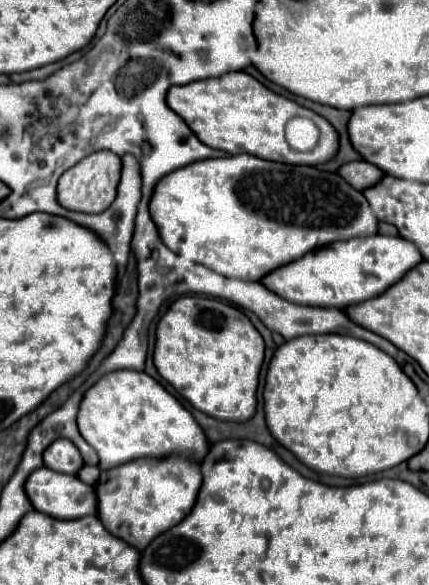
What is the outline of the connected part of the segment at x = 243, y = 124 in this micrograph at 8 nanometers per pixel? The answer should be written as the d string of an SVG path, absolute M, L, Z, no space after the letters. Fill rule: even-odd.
M229 72L219 78L197 80L185 86L171 86L167 94L167 104L177 114L181 114L181 118L187 120L189 128L197 134L201 142L205 142L211 148L223 150L227 154L253 154L257 158L283 162L283 164L315 166L329 162L339 152L339 134L329 120L325 120L321 114L309 108L299 106L297 102L281 94L275 94L247 72ZM295 116L311 118L321 130L321 138L315 150L297 152L285 142L283 128L287 120Z

